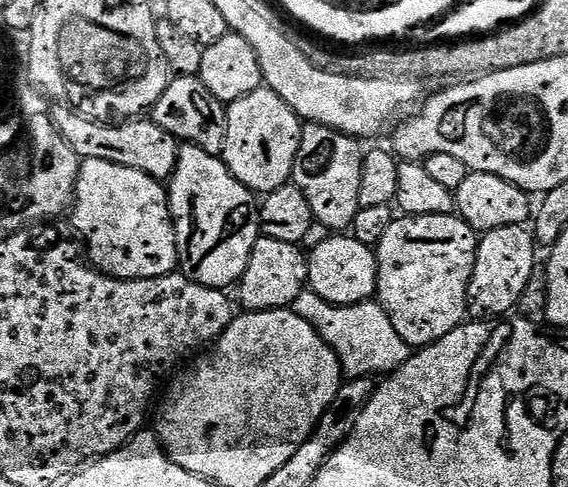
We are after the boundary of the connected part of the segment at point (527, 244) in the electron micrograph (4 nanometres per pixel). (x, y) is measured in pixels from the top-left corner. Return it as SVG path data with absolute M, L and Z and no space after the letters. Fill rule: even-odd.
M520 224L500 226L491 232L481 233L476 262L466 295L471 317L502 318L505 317L502 316L505 312L510 312L513 308L517 309L521 305L524 286L528 286L536 270L534 248L536 249L536 241L533 231Z

